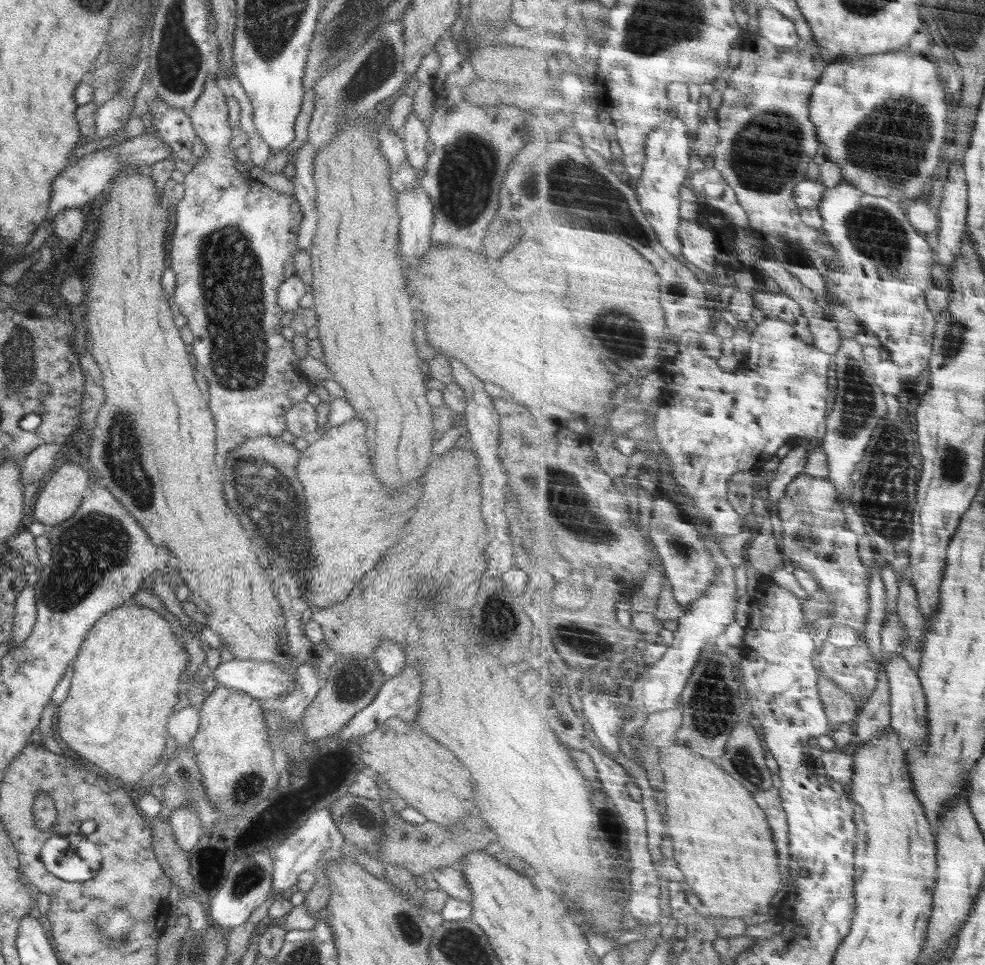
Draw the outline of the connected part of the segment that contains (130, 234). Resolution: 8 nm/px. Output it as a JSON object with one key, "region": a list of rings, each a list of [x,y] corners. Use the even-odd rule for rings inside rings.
{"region":[[[125,168],[119,170],[119,175],[110,184],[110,190],[107,192],[106,202],[102,205],[100,214],[100,230],[96,233],[92,242],[92,267],[90,272],[90,286],[86,290],[86,320],[88,320],[88,336],[92,345],[91,354],[99,366],[104,380],[105,401],[101,404],[96,416],[96,426],[94,435],[90,441],[89,463],[92,469],[96,469],[100,482],[116,498],[121,505],[136,519],[136,522],[146,533],[156,546],[165,546],[171,556],[180,562],[180,576],[189,587],[189,600],[192,601],[206,615],[207,627],[219,635],[223,642],[222,649],[231,652],[236,659],[256,660],[258,662],[271,662],[279,668],[289,668],[291,661],[294,661],[289,654],[289,644],[287,631],[285,630],[285,616],[282,612],[278,597],[275,595],[273,580],[269,572],[262,568],[258,562],[258,550],[254,547],[254,542],[247,531],[241,526],[239,518],[230,510],[225,501],[225,492],[223,491],[222,473],[220,472],[217,436],[215,431],[215,422],[208,399],[201,393],[195,381],[195,369],[191,362],[187,344],[180,337],[180,329],[174,325],[175,306],[172,303],[172,295],[164,293],[161,286],[164,271],[169,266],[169,254],[166,252],[166,228],[172,225],[173,207],[172,203],[165,197],[166,205],[160,205],[154,187],[154,181],[150,179],[149,168]]]}

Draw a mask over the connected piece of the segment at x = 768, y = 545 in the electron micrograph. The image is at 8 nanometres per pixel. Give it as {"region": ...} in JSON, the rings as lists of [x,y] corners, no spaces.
{"region":[[[771,520],[764,522],[761,533],[751,542],[746,549],[749,558],[748,565],[753,566],[762,575],[770,575],[776,567],[782,567],[784,562],[780,555],[780,548],[771,530]]]}

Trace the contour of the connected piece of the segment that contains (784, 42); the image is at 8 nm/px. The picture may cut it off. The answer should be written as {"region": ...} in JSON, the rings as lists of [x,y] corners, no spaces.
{"region":[[[772,7],[761,10],[757,31],[783,50],[795,50],[801,39],[797,24],[788,15]]]}

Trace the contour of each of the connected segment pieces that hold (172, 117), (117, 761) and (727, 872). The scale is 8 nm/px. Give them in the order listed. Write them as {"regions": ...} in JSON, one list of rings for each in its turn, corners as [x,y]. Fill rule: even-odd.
{"regions":[[[[160,99],[157,107],[152,108],[151,112],[157,136],[161,136],[165,143],[171,146],[173,158],[180,162],[194,163],[194,144],[199,138],[192,126],[188,111],[171,107]]],[[[132,601],[124,603],[121,607],[114,610],[109,610],[87,631],[87,635],[82,641],[78,654],[72,664],[71,685],[68,696],[58,706],[58,731],[55,733],[55,736],[61,741],[67,752],[72,754],[76,759],[87,760],[106,771],[110,776],[119,778],[126,788],[128,786],[138,786],[140,777],[152,771],[160,763],[160,758],[163,758],[164,752],[171,750],[172,744],[167,730],[168,719],[172,713],[176,712],[174,706],[185,699],[185,687],[180,683],[180,676],[183,674],[190,658],[189,653],[182,649],[182,645],[180,645],[175,636],[168,622],[162,618],[162,615],[160,615],[160,612],[156,608],[142,606]]],[[[679,742],[675,747],[662,747],[660,754],[660,764],[662,766],[665,779],[667,782],[665,795],[667,796],[667,816],[670,816],[670,836],[673,838],[675,846],[675,858],[680,862],[680,869],[686,872],[686,878],[688,882],[686,887],[689,890],[694,888],[694,891],[700,901],[702,902],[702,910],[705,910],[707,915],[712,916],[719,922],[725,921],[729,918],[744,918],[744,916],[758,916],[759,914],[766,914],[767,912],[773,912],[773,900],[774,897],[781,891],[781,883],[784,882],[782,874],[780,874],[780,857],[779,846],[775,841],[775,834],[769,821],[767,812],[764,808],[760,807],[760,804],[756,801],[755,795],[748,790],[747,786],[744,786],[743,782],[734,778],[732,774],[729,774],[725,769],[720,768],[716,762],[712,762],[710,758],[704,758],[702,754],[696,754],[692,752],[692,749],[688,747],[682,747]]]]}

